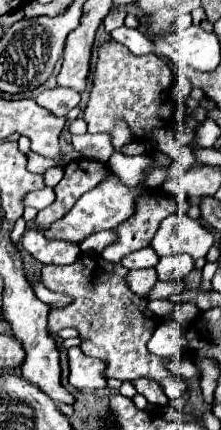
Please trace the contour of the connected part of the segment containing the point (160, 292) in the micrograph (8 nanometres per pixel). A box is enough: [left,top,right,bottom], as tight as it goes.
[148,282,186,298]

